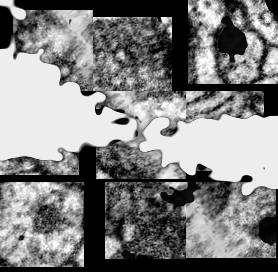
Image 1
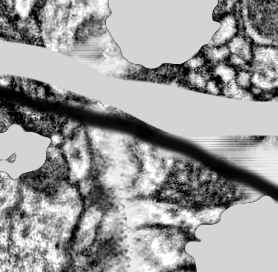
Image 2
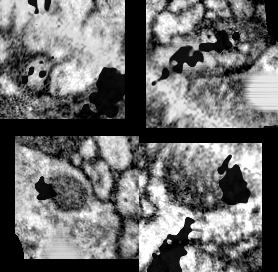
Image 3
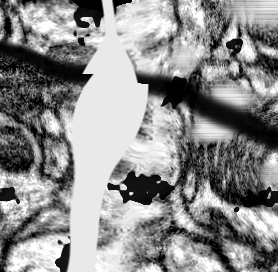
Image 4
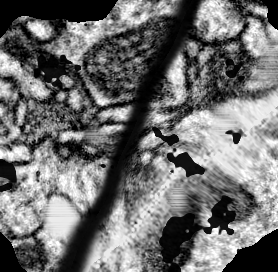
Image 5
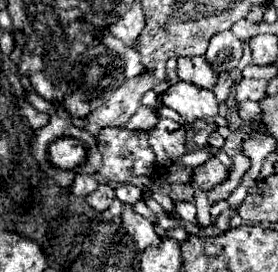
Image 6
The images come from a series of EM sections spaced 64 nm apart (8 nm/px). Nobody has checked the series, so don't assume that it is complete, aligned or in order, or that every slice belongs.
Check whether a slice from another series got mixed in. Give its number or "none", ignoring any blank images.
6

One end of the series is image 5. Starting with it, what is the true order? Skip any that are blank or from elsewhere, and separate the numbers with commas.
5, 4, 3, 2, 1

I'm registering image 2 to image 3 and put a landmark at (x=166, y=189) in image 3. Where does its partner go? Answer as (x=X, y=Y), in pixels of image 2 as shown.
(x=170, y=182)

